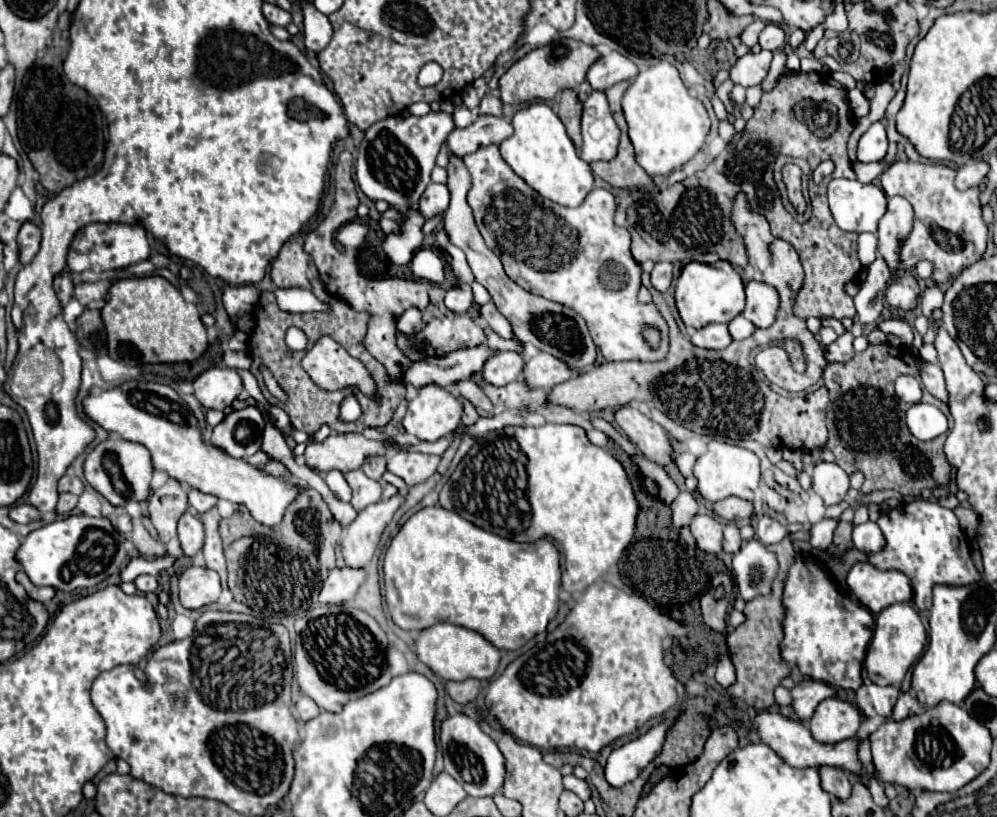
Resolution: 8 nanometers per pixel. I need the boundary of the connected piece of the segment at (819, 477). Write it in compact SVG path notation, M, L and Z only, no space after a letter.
M819 463L813 471L813 491L825 505L837 505L849 491L849 475L837 463Z

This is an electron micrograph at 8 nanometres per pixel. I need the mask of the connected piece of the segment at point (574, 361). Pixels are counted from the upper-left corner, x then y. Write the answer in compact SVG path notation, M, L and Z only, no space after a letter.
M451 155L447 173L449 173L447 187L449 187L449 193L451 193L451 203L449 203L449 209L443 215L443 225L445 225L445 233L449 237L449 243L465 251L469 267L473 269L475 281L479 281L489 291L499 313L511 323L515 337L519 341L533 343L539 351L545 351L545 353L555 355L557 359L563 359L563 363L567 363L567 367L571 367L575 373L581 373L587 367L591 367L597 359L597 347L595 347L595 343L589 335L585 321L573 309L569 309L561 303L547 301L543 297L535 297L535 295L527 293L525 289L521 289L515 281L511 281L505 275L501 259L485 245L485 241L479 235L477 225L473 221L471 207L467 205L465 197L471 189L471 175L469 175L467 167L463 165L463 161L459 157Z

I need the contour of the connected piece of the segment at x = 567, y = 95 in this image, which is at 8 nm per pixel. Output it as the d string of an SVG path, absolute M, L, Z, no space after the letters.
M573 89L563 91L559 99L561 101L559 101L559 113L557 115L563 121L569 139L573 141L573 145L579 151L579 147L581 147L581 127L579 127L579 123L581 123L581 109L583 109L583 105L579 103L577 91L573 91Z

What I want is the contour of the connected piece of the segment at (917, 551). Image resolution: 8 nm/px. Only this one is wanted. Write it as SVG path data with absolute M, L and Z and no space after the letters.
M913 499L881 513L877 525L883 531L887 545L881 553L869 555L869 563L877 569L895 569L905 573L911 579L913 603L919 611L929 609L933 585L969 585L979 581L967 539L951 509L945 509L935 501Z

